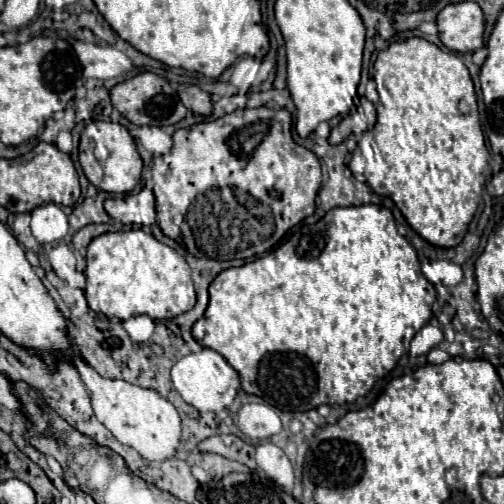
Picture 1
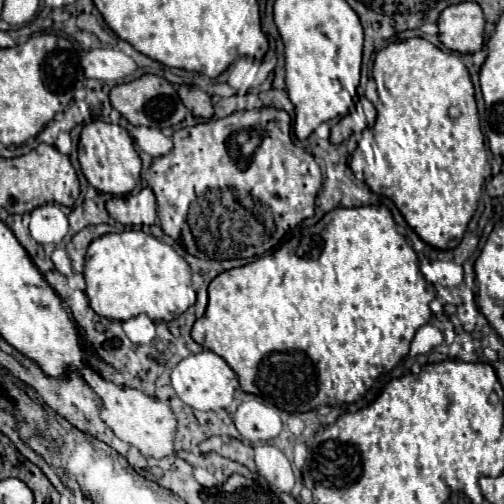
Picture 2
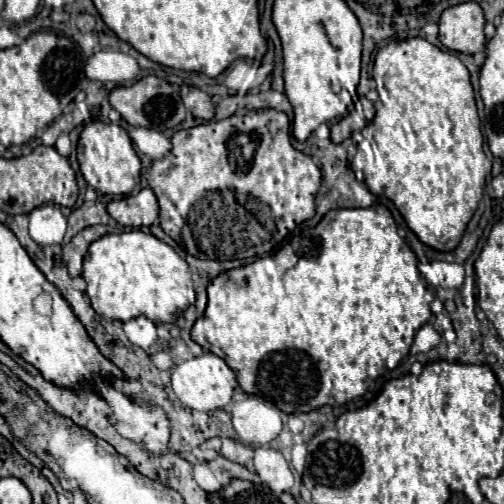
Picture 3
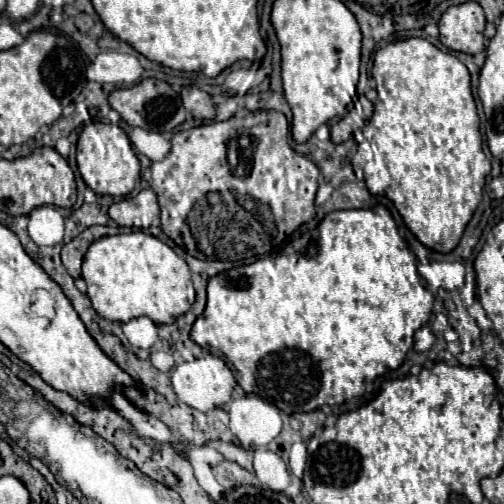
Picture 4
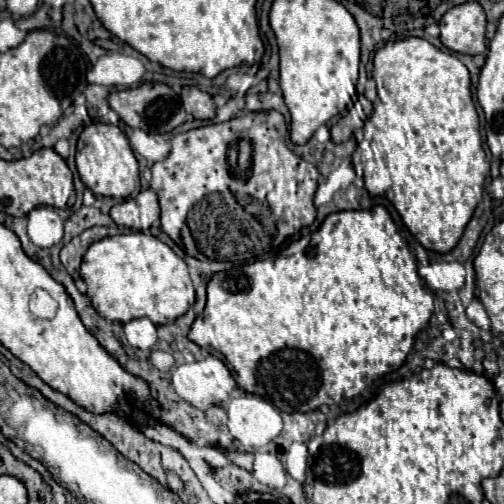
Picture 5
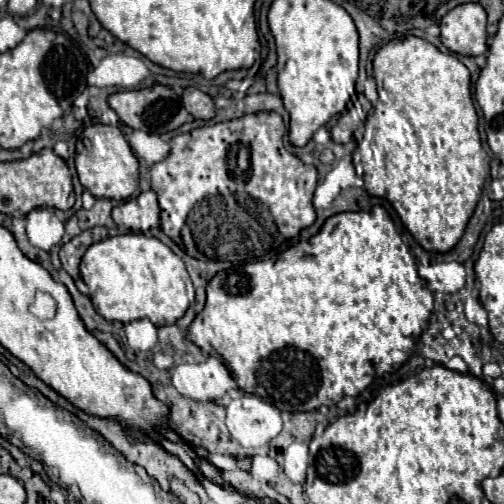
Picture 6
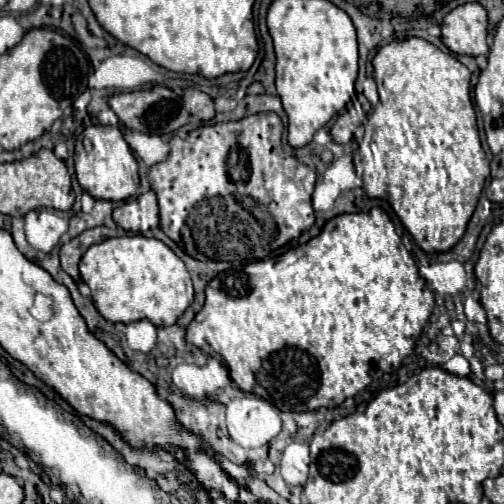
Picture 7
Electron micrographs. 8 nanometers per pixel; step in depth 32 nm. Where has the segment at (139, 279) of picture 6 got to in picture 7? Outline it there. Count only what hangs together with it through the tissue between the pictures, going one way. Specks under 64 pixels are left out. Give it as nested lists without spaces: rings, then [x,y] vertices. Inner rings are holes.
[[[140,234],[106,238],[90,246],[80,260],[80,276],[90,286],[96,310],[108,322],[150,320],[156,328],[172,326],[194,300],[192,280],[184,262],[164,242]]]

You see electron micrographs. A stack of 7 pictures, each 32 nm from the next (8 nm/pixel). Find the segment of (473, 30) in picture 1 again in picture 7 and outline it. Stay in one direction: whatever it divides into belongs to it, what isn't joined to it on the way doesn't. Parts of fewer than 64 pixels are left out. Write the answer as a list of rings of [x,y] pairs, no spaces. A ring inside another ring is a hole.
[[[478,2],[464,4],[448,12],[440,28],[442,42],[450,52],[466,56],[488,52],[488,16]]]

